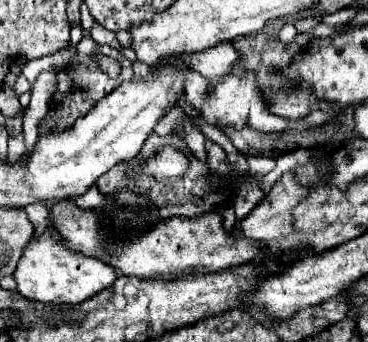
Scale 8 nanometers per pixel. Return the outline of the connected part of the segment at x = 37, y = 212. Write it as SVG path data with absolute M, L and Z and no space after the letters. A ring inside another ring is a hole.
M35 202L34 204L28 204L25 207L25 211L28 218L35 226L35 231L32 239L37 239L43 233L47 231L46 218L48 215L48 207L46 202Z

